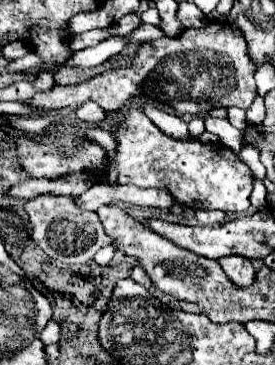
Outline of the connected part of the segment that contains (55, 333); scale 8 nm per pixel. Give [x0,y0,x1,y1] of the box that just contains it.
[40,321,60,345]

